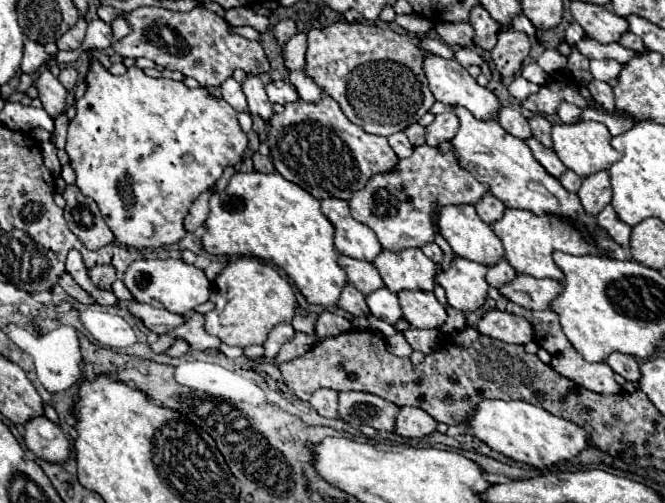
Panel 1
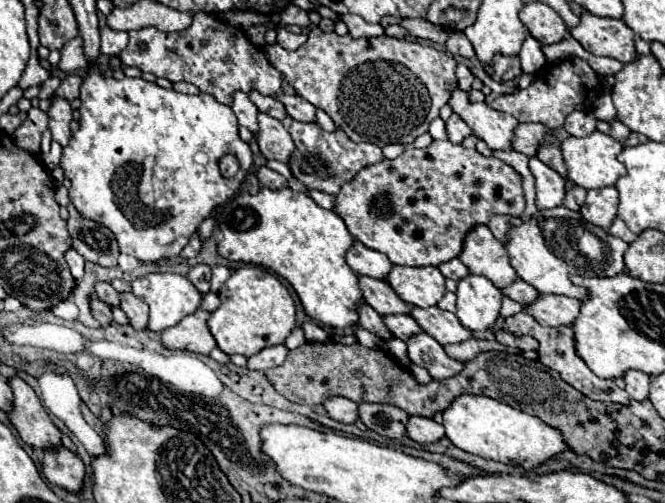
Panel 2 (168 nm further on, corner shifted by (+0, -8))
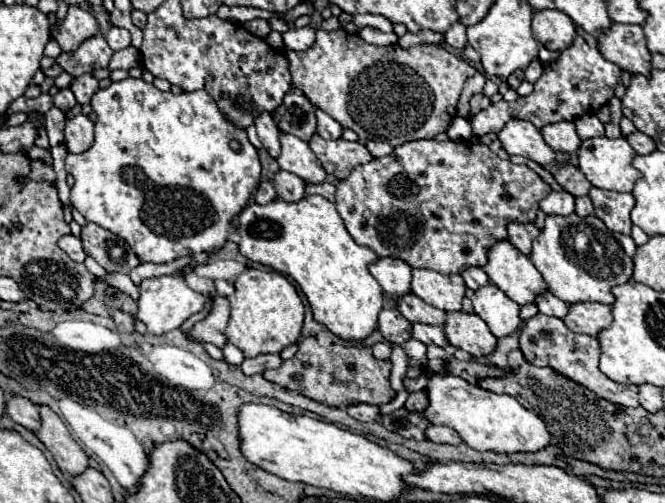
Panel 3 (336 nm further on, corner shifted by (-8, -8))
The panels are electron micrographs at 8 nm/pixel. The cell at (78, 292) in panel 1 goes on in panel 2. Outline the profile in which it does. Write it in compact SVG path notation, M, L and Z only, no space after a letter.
M91 296L91 314L93 318L97 318L101 324L105 322L111 322L111 308L107 304L103 304L97 296Z

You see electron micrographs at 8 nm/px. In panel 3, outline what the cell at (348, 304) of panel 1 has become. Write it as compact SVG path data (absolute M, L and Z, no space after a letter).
M383 308L379 314L379 332L393 344L401 346L411 338L411 328L413 324L401 316L401 312L397 308Z

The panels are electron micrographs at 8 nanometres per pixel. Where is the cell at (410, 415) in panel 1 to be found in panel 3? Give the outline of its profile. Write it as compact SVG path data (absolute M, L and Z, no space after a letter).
M431 424L427 428L427 438L433 440L433 442L439 442L439 444L461 444L461 436L453 430L453 428L447 428L447 426L435 426Z

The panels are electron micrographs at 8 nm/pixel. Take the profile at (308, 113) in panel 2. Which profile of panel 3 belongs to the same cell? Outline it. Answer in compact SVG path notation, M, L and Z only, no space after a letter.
M315 110L315 114L317 114L317 134L319 136L323 136L325 140L337 140L337 138L341 138L341 134L343 134L343 126L337 122L337 120L333 120L329 114L325 114L323 110Z

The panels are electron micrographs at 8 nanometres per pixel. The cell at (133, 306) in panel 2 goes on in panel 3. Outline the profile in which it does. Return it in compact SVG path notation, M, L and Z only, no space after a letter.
M113 272L113 274L107 274L103 278L107 284L111 284L113 288L129 294L133 300L139 300L139 288L131 282L131 278L127 274L119 274L119 272Z

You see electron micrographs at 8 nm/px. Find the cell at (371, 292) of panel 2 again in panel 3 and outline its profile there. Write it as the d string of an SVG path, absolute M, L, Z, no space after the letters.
M407 294L401 300L389 300L409 322L421 322L421 324L431 324L431 326L443 326L445 312L423 302L415 294Z

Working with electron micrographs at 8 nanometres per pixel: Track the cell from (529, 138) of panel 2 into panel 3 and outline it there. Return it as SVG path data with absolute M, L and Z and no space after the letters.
M557 122L557 124L547 124L541 128L541 134L545 142L555 150L555 152L575 152L581 146L581 138L575 132L573 122Z

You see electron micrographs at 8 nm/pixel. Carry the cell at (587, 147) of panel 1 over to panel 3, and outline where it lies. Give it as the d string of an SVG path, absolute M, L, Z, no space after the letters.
M607 136L589 138L589 140L583 140L579 148L579 170L597 188L615 190L615 192L631 192L635 182L639 180L639 172L631 166L633 158L635 158L635 150L629 146L625 138L615 138L615 140L609 140Z

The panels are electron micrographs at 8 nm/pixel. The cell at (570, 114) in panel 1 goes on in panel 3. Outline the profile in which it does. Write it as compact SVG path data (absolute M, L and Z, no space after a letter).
M581 116L575 120L575 126L577 126L577 134L581 136L581 140L587 140L587 138L595 138L595 136L603 136L605 134L605 128L603 124L599 122L597 116Z

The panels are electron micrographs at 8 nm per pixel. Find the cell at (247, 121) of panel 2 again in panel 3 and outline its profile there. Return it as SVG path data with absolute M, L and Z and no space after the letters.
M261 114L255 120L255 126L257 126L257 136L263 142L265 150L269 152L269 156L271 158L277 158L281 144L279 144L279 128L275 128L273 118L269 114Z

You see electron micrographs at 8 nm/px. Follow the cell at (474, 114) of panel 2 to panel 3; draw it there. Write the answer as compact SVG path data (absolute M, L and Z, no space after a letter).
M527 120L507 122L507 126L497 134L497 138L503 142L503 148L509 154L529 158L529 160L537 162L543 168L553 168L553 166L559 164L555 152L543 140L541 130L537 130Z

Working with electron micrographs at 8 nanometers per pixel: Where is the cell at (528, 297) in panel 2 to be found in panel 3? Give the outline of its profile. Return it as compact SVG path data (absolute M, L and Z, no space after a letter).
M545 292L537 298L537 308L541 314L545 316L555 316L555 318L563 318L567 316L567 304L563 300L559 300L555 294L551 292Z

